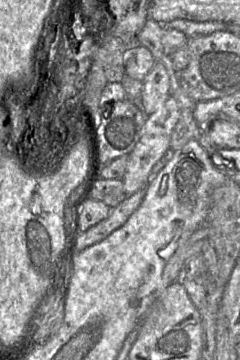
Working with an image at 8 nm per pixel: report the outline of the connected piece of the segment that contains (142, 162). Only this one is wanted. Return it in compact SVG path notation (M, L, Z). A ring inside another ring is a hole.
M171 95L154 113L146 117L142 135L129 153L125 175L123 177L124 192L127 197L149 184L149 175L153 166L162 159L170 149L171 134L180 117L177 101Z

